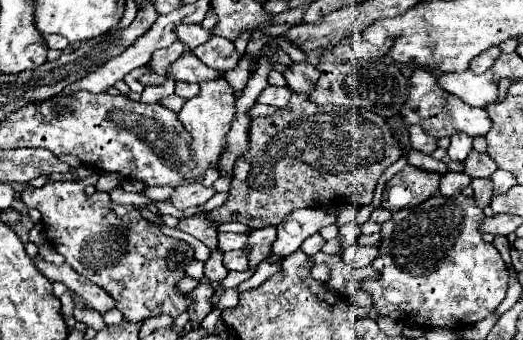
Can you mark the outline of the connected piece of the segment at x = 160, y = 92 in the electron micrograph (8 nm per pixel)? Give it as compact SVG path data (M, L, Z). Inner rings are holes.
M168 78L164 84L161 85L147 85L141 94L141 102L157 103L160 99L167 97L174 93L175 80Z

